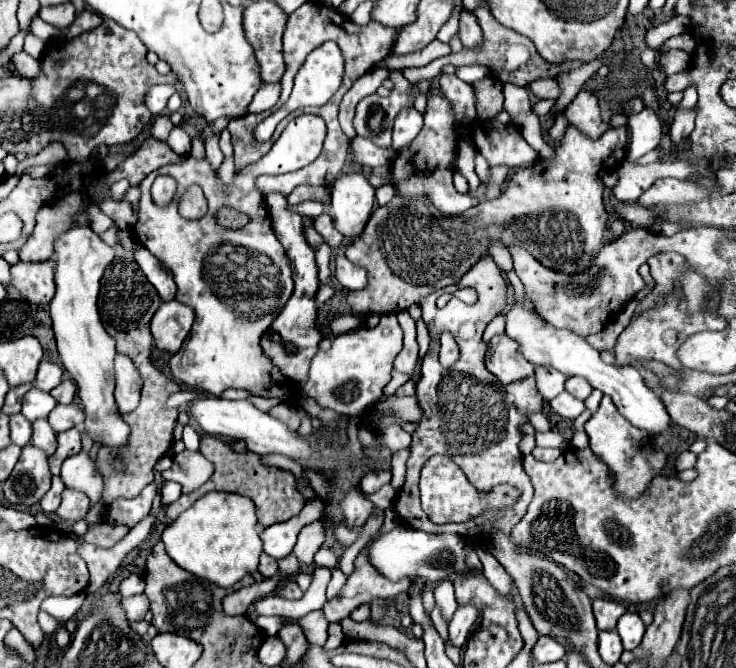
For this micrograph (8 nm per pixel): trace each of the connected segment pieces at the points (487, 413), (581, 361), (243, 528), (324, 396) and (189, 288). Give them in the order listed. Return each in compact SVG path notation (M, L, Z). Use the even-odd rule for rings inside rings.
M493 258L479 260L473 270L469 270L457 286L445 288L444 291L454 293L459 288L475 288L479 292L479 302L467 305L458 298L451 298L447 306L442 309L435 306L435 300L439 298L442 291L431 294L421 302L423 310L423 322L429 328L431 334L431 348L427 356L421 362L421 380L417 382L417 400L419 408L423 408L423 416L417 422L417 430L413 432L413 444L411 444L411 458L407 460L407 476L403 488L397 492L397 498L393 502L395 514L399 520L407 522L413 528L429 530L429 532L449 532L459 534L463 538L471 538L475 542L491 542L493 532L509 534L513 526L523 518L527 512L527 506L533 498L533 486L531 478L525 474L521 464L521 452L519 442L525 436L521 426L529 422L527 416L519 414L517 408L509 402L507 394L503 392L503 384L495 380L495 376L485 366L485 352L487 344L483 342L483 330L495 318L501 314L507 306L507 290L509 284L501 276L501 270L493 262ZM443 328L451 330L457 338L457 344L461 348L461 358L451 368L443 368L437 360L439 354L439 334ZM435 454L447 454L453 458L453 462L469 476L471 484L479 490L489 490L495 484L511 484L521 490L521 498L517 504L511 506L511 514L503 512L487 512L471 522L465 524L435 524L427 518L427 514L421 510L419 504L419 472Z
M513 304L507 312L507 328L505 334L513 340L519 342L519 350L521 354L533 362L533 364L543 364L543 366L553 366L559 372L563 372L565 376L581 376L585 380L589 380L589 384L597 390L601 390L603 394L611 396L613 404L617 406L617 410L637 428L647 430L651 434L661 434L665 430L669 430L671 426L671 418L665 410L665 404L661 402L661 398L651 392L645 384L641 374L637 372L637 368L633 366L607 366L601 356L599 350L595 350L593 346L587 344L585 338L569 332L569 330L559 330L553 328L549 324L543 324L543 320L535 314L535 312L527 312L523 310L519 304Z
M207 492L201 496L163 530L161 540L177 566L221 588L231 588L243 576L253 574L263 550L253 500L225 492Z
M383 314L375 328L359 326L347 334L335 336L327 352L317 352L311 360L305 394L315 398L319 406L339 414L361 414L367 404L381 398L383 388L391 380L393 360L403 348L403 332L395 314Z
M315 114L293 118L279 140L273 144L273 148L259 162L251 164L239 176L235 176L235 186L225 186L213 174L207 160L195 160L193 156L189 156L181 164L163 166L141 182L139 222L135 226L135 234L139 242L151 254L155 254L165 268L173 272L175 284L179 288L177 300L191 306L195 312L195 324L189 338L169 360L171 374L177 382L213 396L219 396L219 392L227 388L241 388L255 396L273 398L273 392L269 388L271 380L273 388L279 388L285 396L289 396L289 390L293 386L291 380L271 364L271 360L263 354L259 342L263 332L267 332L267 326L273 324L277 312L287 304L293 292L293 278L283 246L273 234L263 196L255 188L255 178L259 174L283 174L287 170L299 170L311 164L321 154L325 132L327 128L323 118ZM159 174L167 174L177 182L177 194L165 208L159 208L151 200L151 184ZM189 184L199 184L209 200L209 212L201 220L185 220L177 212L179 198ZM221 208L243 210L249 218L249 226L243 226L239 230L219 226L217 212ZM227 266L233 266L231 272L227 272ZM241 270L245 272L237 276L237 272ZM261 300L275 300L275 310L263 314L263 310L259 308Z

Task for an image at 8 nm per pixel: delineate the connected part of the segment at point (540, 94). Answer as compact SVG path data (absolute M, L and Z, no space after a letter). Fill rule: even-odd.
M553 78L535 80L535 82L529 84L529 90L539 100L543 100L543 98L559 98L559 94L561 94L561 88L557 86L557 80L553 80Z

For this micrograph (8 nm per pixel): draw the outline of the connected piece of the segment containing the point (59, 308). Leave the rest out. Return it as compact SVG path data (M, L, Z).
M73 226L55 240L55 284L57 292L51 300L51 318L57 340L57 352L63 362L63 368L69 372L71 380L77 384L77 394L85 412L85 434L99 442L121 450L129 442L129 426L119 414L119 408L113 398L115 376L113 376L113 358L115 358L115 340L107 334L101 324L97 296L101 286L101 276L109 262L113 260L113 248L107 246L89 226Z

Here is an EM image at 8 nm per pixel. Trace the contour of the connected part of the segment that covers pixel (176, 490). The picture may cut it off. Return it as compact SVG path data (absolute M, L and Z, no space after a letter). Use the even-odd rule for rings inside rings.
M167 482L167 484L161 488L161 504L163 504L163 506L169 506L169 504L175 502L179 496L181 496L181 488L179 488L179 484L175 484L175 482Z

